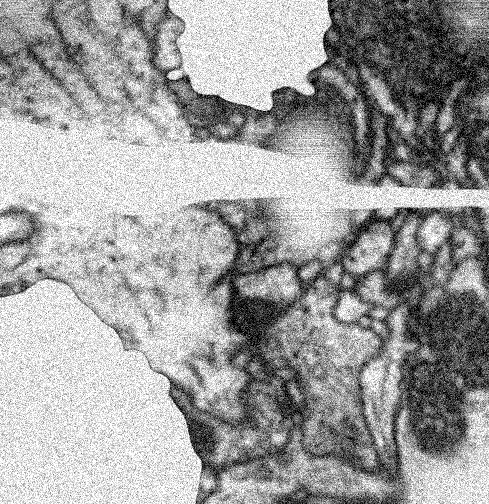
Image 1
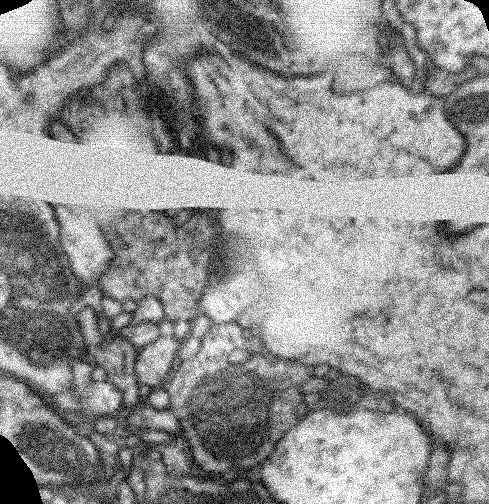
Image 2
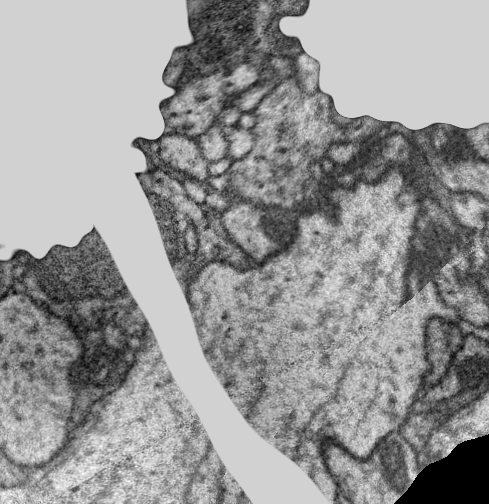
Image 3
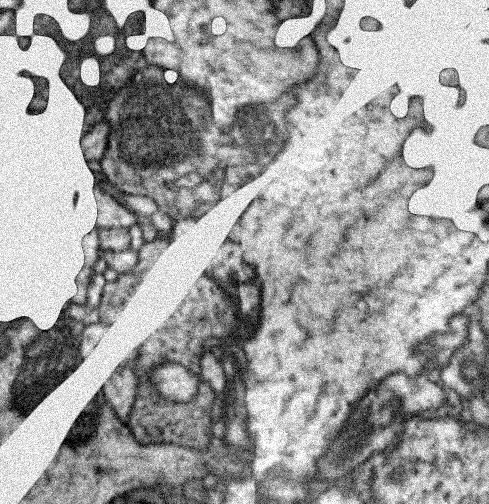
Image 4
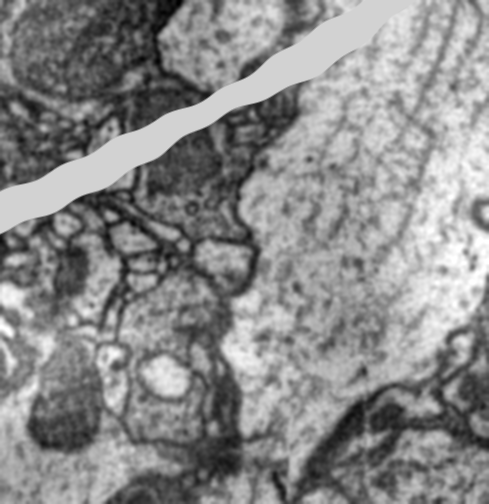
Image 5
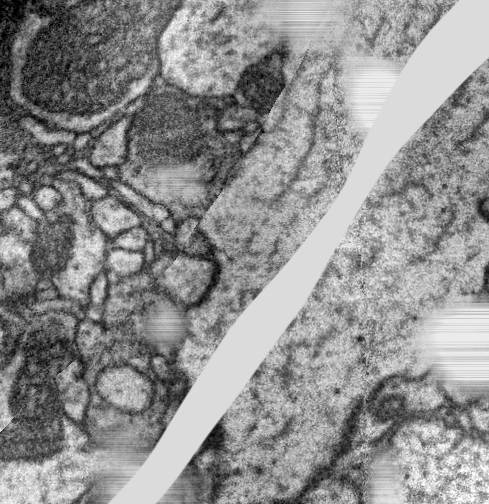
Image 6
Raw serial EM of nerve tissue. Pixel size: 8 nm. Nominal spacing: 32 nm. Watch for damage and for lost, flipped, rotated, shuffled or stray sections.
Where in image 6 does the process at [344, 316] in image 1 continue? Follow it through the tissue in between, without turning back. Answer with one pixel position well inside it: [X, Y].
[125, 263]

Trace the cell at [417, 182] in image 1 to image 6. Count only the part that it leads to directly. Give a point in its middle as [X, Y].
[108, 151]

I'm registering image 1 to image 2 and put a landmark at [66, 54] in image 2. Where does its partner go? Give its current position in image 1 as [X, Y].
[351, 494]

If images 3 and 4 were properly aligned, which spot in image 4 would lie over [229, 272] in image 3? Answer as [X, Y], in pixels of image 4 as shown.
[254, 254]

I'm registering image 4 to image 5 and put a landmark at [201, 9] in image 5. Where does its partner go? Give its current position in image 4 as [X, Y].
[180, 0]

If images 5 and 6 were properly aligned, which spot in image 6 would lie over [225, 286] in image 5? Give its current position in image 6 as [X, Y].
[188, 300]

